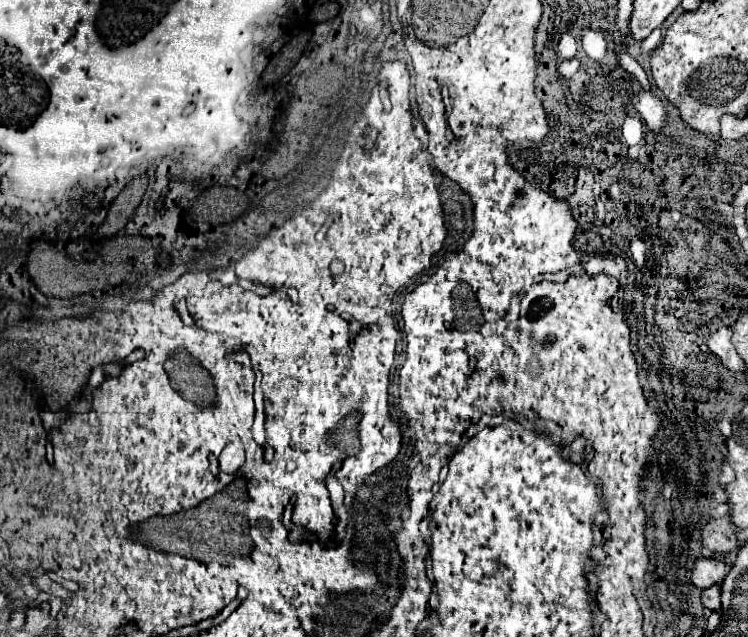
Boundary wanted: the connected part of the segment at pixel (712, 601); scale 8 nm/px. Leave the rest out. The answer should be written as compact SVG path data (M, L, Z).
M710 587L706 591L702 591L700 595L700 601L706 609L712 609L712 611L718 611L720 609L720 587Z

